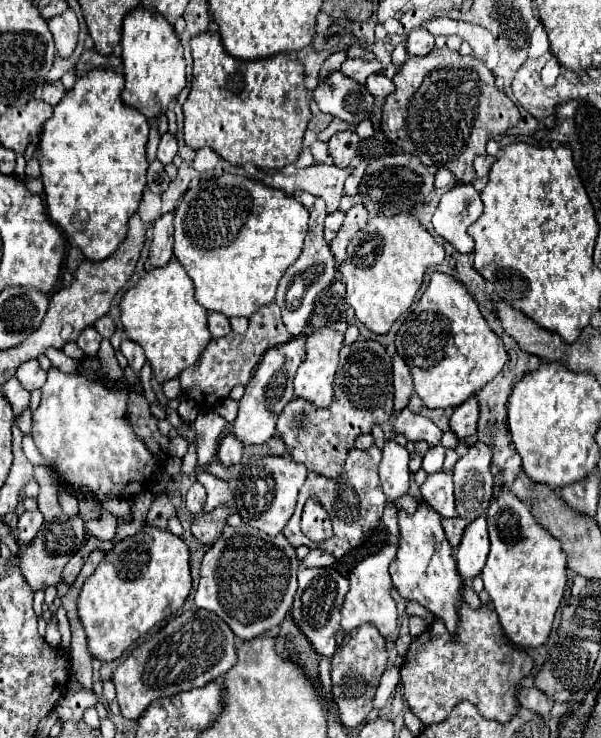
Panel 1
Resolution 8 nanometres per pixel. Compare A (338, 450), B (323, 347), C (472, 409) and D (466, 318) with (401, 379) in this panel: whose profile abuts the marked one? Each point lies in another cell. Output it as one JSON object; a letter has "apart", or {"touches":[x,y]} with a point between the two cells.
{"A":{"touches":[393,386]},"B":"apart","C":"apart","D":{"touches":[409,370]}}

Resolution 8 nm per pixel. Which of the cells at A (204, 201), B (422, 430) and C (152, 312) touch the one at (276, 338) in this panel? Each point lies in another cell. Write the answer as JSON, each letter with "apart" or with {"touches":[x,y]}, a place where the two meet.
{"A":{"touches":[260,308]},"B":"apart","C":{"touches":[197,359]}}

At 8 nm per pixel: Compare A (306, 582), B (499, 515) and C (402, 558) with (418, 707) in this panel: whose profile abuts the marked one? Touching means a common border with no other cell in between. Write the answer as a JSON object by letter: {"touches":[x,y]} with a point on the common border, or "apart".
{"A":"apart","B":{"touches":[502,629]},"C":{"touches":[445,623]}}

